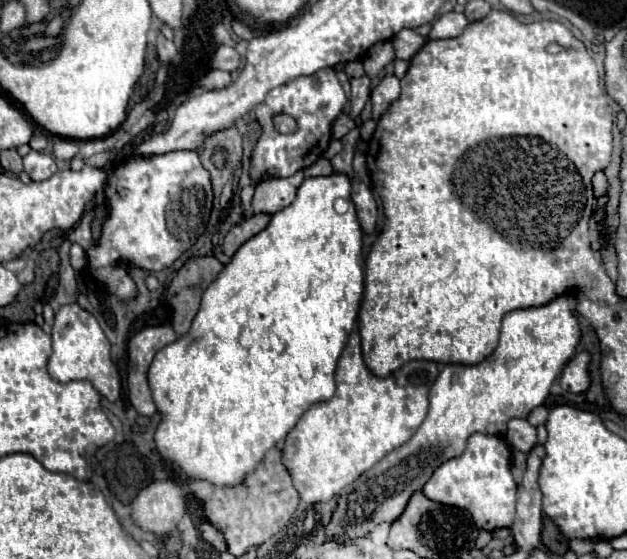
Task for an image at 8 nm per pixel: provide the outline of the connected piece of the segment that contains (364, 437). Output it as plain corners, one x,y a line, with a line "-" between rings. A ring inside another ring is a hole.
353,330
349,336
349,342
339,358
335,380
337,390
331,400
317,402
305,410
305,414
299,418
297,426
287,434
285,446
283,446
283,462
287,470
291,472
293,484
301,496
301,500
309,504
327,502
335,494
339,494
345,486
353,484
363,472
367,472
371,466
375,466
385,454
395,450
397,446
405,444
421,426
425,414
427,414
427,392
435,384
439,376
437,362
427,360
411,360
403,364
397,372
393,372
387,378
375,376
363,362
361,354
361,336
359,330

